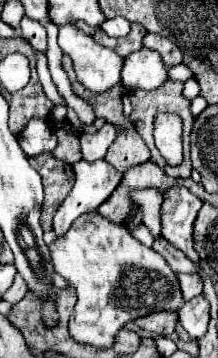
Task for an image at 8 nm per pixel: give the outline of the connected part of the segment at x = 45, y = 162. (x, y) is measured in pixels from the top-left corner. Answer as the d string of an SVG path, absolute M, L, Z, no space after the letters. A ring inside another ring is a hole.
M41 153L31 157L31 167L39 171L45 185L45 201L41 225L45 231L53 229L53 215L61 201L67 197L67 191L73 187L73 167L65 161L55 159L51 153Z

